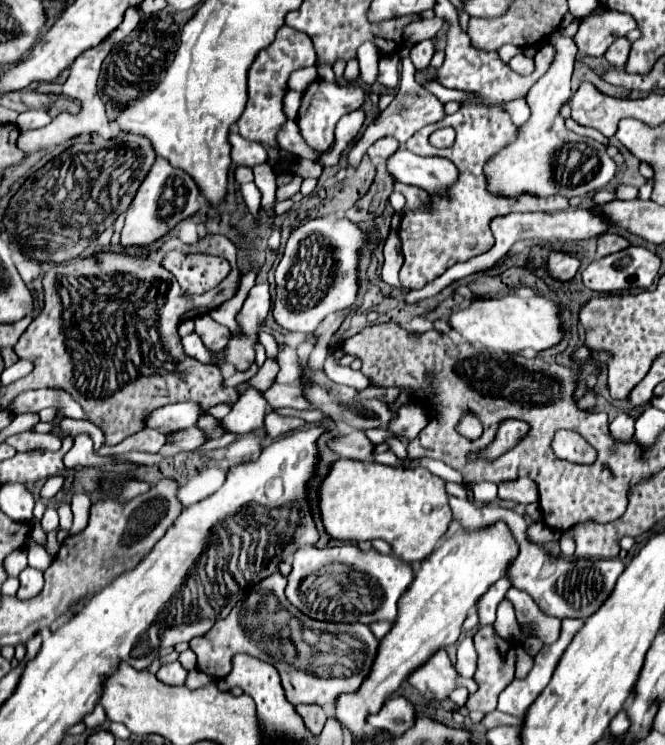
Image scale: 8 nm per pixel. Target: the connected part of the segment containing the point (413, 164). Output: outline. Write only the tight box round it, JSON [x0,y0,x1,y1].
[387,147,457,193]

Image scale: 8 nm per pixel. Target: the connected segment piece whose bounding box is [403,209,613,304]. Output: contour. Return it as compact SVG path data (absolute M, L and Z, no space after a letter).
M565 209L565 211L557 211L557 213L509 213L505 217L497 217L491 221L491 231L495 237L495 245L485 253L485 255L477 255L465 263L457 263L451 269L447 269L441 277L437 277L432 282L419 290L410 290L403 294L403 300L409 304L416 303L428 297L435 296L445 287L450 285L479 269L487 269L491 265L497 263L497 259L501 259L515 243L553 243L553 241L585 241L597 235L603 235L611 229L611 221L605 215L593 213L593 209Z

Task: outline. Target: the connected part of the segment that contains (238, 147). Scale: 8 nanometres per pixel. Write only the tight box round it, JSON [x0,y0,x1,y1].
[229,133,267,167]

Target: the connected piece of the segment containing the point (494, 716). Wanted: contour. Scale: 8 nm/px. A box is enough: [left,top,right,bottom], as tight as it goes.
[481,710,523,728]

